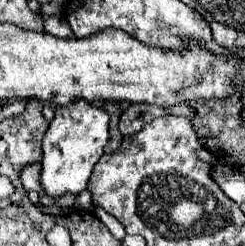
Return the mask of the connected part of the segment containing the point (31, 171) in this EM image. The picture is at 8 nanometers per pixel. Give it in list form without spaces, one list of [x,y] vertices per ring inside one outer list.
[[[31,163],[31,165],[25,165],[21,169],[19,179],[27,191],[43,193],[43,189],[39,189],[39,169],[41,169],[41,163]]]

